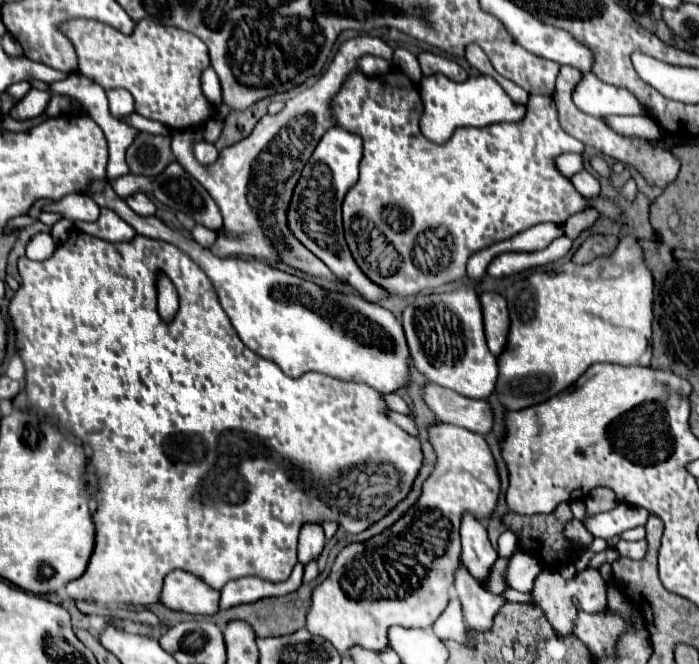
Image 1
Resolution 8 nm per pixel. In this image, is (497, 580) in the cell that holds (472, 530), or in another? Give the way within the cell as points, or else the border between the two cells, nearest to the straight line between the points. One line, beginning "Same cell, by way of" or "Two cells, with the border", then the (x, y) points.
Two cells, with the border (485, 585), (486, 581), (488, 581), (488, 579), (490, 578), (490, 571), (492, 570), (494, 563), (498, 560), (499, 557)

